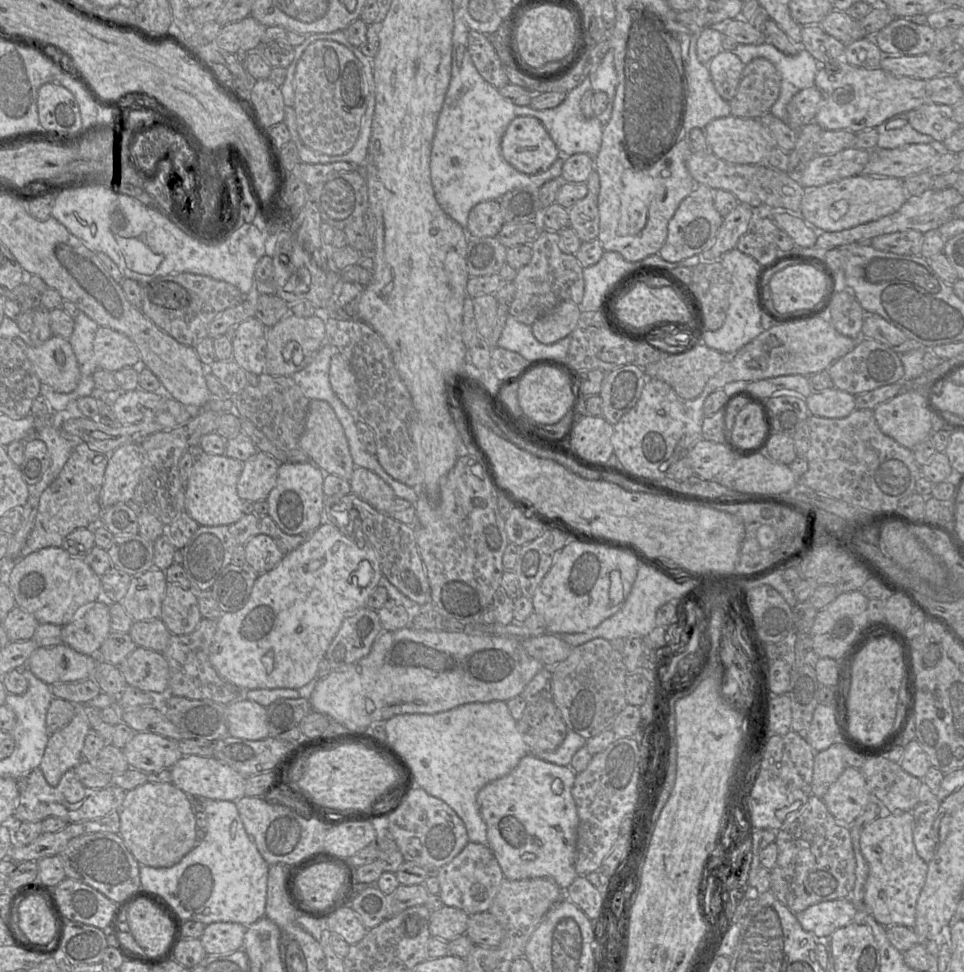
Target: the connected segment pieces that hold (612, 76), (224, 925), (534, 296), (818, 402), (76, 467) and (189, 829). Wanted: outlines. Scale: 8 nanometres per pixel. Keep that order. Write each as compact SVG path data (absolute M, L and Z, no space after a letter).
M609 50L605 54L600 63L590 73L589 80L592 91L602 91L608 97L608 104L605 111L598 116L603 127L605 127L612 115L617 88L617 73L614 66L614 54L612 50Z
M214 922L205 926L199 939L207 955L228 954L242 949L247 927L233 922Z
M542 230L531 247L532 258L517 272L513 281L516 293L509 305L509 315L529 326L542 315L552 311L561 302L574 302L580 305L585 288L583 267L575 255L561 251L558 232Z
M833 387L813 392L805 400L810 416L845 418L856 409L855 398L854 395Z
M78 442L58 477L42 493L33 529L19 558L43 548L60 547L65 537L75 529L99 524L103 512L100 492L109 455L92 450L85 442Z
M147 781L127 791L118 812L119 835L140 865L174 866L197 845L194 807L189 796L173 783Z

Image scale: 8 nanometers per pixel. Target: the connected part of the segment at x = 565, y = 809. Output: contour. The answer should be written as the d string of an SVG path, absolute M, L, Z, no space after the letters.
M526 755L509 774L478 792L479 811L487 826L487 845L505 879L551 879L565 891L577 878L578 813L572 796L575 778L569 766Z

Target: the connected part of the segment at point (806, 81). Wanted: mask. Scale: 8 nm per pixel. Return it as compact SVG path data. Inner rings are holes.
M769 43L738 44L734 51L739 59L747 64L755 58L769 60L781 78L780 94L770 112L783 122L788 122L787 105L799 91L814 86L819 63L805 49L796 55L788 55Z

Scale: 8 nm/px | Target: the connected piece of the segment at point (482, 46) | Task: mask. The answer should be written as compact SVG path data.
M470 30L468 51L479 74L497 89L509 84L503 65L487 36Z

